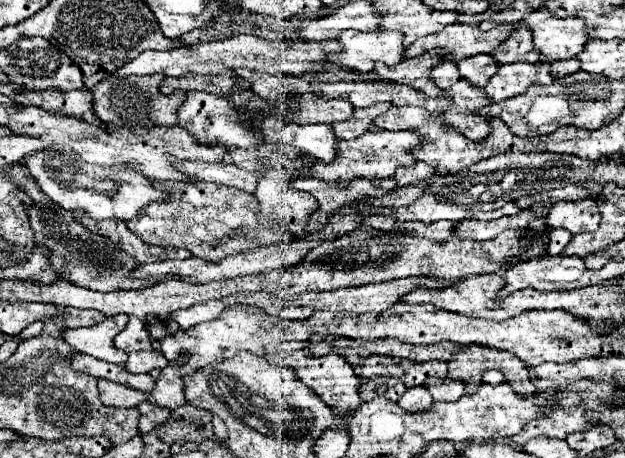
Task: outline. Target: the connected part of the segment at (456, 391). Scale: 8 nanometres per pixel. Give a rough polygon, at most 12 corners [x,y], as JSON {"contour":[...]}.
{"contour":[[434,378],[428,390],[434,400],[454,402],[464,394],[462,380]]}

